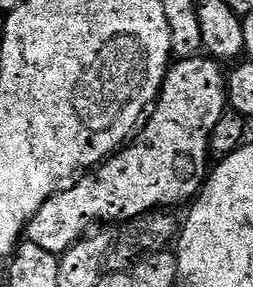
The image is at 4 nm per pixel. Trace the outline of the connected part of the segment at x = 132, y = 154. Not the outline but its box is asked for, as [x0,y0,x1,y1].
[25,69,228,256]

